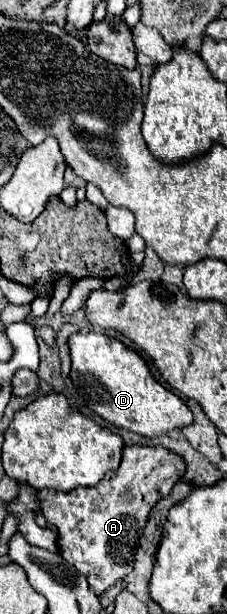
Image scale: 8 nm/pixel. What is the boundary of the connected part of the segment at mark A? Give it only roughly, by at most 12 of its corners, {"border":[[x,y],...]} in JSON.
{"border":[[128,446],[92,488],[40,490],[58,552],[100,596],[132,572],[148,512],[184,476]]}

